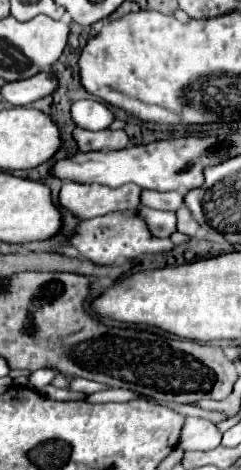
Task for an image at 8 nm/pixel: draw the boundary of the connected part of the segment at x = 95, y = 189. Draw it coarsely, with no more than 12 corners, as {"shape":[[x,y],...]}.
{"shape":[[65,182],[59,204],[87,220],[137,208],[135,184]]}

